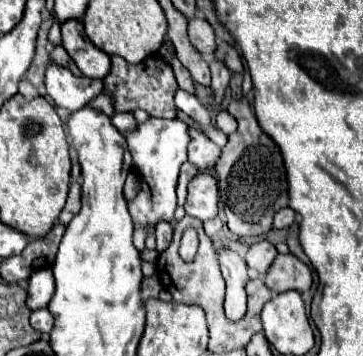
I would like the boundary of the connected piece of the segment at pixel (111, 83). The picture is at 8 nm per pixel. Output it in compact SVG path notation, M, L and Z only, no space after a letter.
M155 54L143 60L141 64L129 64L119 56L111 58L111 72L103 78L103 94L111 96L115 112L131 112L131 110L145 110L149 116L155 118L177 118L177 106L173 102L173 96L177 92L175 74L169 66L169 62Z

